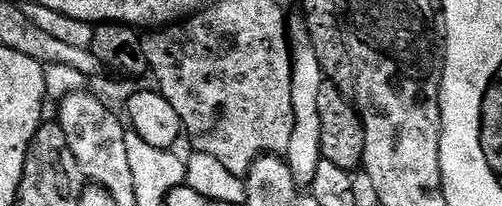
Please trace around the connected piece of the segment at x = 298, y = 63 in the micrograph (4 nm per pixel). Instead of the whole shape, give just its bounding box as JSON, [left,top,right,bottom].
[286,16,326,186]

